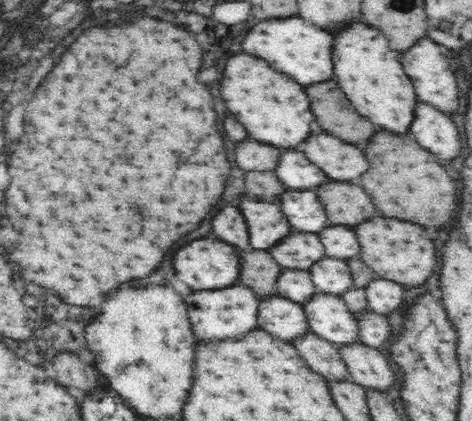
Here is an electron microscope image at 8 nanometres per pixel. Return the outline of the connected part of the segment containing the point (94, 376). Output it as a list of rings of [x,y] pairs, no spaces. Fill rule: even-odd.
[[[60,354],[54,360],[54,370],[58,372],[56,382],[68,388],[76,388],[80,392],[90,392],[100,386],[98,370],[84,362],[80,362],[75,354]]]

